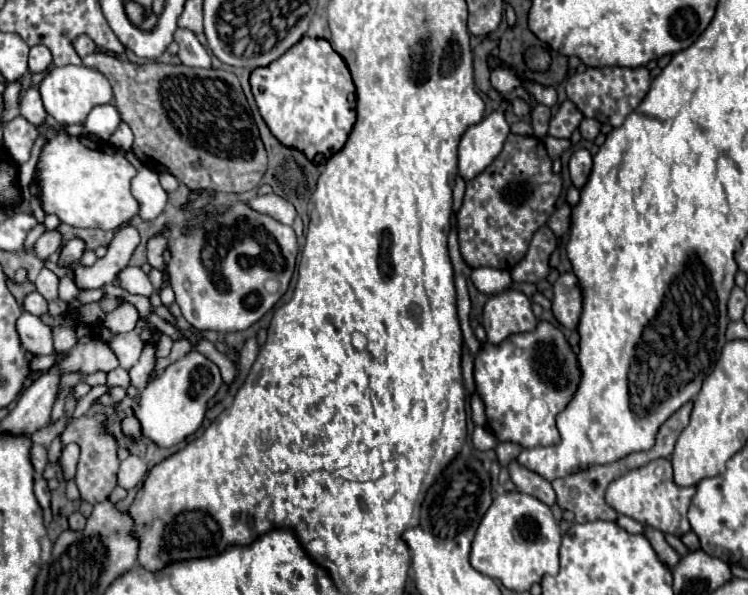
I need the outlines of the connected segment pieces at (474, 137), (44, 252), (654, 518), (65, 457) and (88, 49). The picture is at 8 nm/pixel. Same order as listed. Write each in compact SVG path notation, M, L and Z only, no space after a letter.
M493 112L471 126L459 144L459 176L465 182L479 176L501 152L507 134L509 124L501 112Z
M53 230L53 232L45 232L33 246L33 252L39 260L45 260L49 258L53 252L57 252L59 248L63 246L63 236L59 230Z
M657 458L649 462L647 466L635 468L617 480L613 480L607 488L607 504L615 508L619 514L631 516L643 526L653 526L661 530L663 534L673 534L673 536L683 536L691 530L687 522L687 510L691 504L691 498L695 494L695 486L677 486L673 482L673 468L667 458Z
M73 442L71 444L65 444L63 446L63 452L61 452L61 458L59 458L59 464L63 468L65 480L71 480L75 476L77 460L79 460L79 446L73 444Z
M79 36L77 40L75 40L75 50L77 50L77 54L83 58L83 56L87 56L87 54L91 54L91 52L95 52L97 50L97 46L95 46L95 42L89 38L89 36Z

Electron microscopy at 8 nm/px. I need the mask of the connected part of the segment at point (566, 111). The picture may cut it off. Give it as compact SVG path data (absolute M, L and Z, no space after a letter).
M565 100L549 122L549 134L555 138L571 138L573 130L579 126L581 120L583 120L583 114L573 106L573 102Z

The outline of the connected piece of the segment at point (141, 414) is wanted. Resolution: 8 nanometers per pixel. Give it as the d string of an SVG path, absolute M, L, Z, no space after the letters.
M189 352L181 360L169 364L159 378L149 380L149 384L141 392L133 394L131 408L139 420L141 436L147 442L163 448L183 442L201 426L205 418L207 402L215 396L221 382L223 380L217 364L209 362L199 352Z

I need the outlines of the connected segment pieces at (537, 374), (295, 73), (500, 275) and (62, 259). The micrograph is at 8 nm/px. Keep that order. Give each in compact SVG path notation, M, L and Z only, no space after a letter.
M541 320L535 330L511 334L501 344L489 344L475 354L473 376L477 394L485 404L487 426L499 442L515 442L521 448L555 446L559 432L555 418L577 392L581 368L567 336L555 324Z
M305 36L277 62L253 70L251 90L275 138L301 150L313 164L325 164L339 152L356 122L355 86L349 68L325 38Z
M475 268L471 272L471 280L475 288L487 296L499 294L501 290L505 290L505 286L513 282L507 270L497 270L497 268Z
M79 238L69 240L69 242L63 246L63 250L61 250L61 256L59 256L59 262L57 262L57 264L59 264L59 266L73 266L73 264L81 258L83 250L85 250L83 240L79 240Z

